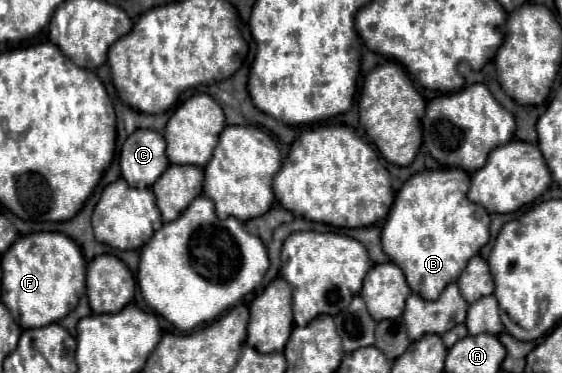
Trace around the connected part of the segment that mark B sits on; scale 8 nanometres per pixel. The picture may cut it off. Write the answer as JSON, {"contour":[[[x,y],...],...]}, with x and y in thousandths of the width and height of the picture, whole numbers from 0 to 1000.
{"contour":[[[781,450],[742,461],[714,499],[685,584],[678,617],[681,676],[696,692],[699,708],[706,708],[717,724],[731,777],[738,788],[753,788],[753,799],[781,799],[788,767],[795,767],[795,756],[810,756],[827,724],[835,692],[845,686],[870,643],[870,574],[859,552],[831,531],[835,483],[835,461],[827,461],[824,450]]]}

